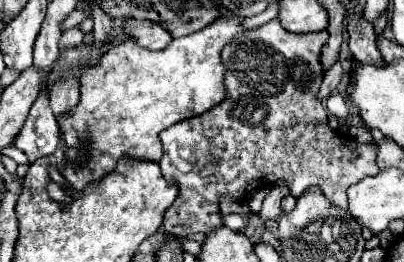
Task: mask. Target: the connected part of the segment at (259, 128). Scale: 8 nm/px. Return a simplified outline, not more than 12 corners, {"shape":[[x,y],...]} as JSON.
{"shape":[[272,19],[222,49],[226,99],[160,133],[162,229],[284,181],[346,189],[376,143],[328,127],[326,31]]}

